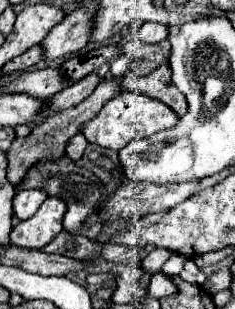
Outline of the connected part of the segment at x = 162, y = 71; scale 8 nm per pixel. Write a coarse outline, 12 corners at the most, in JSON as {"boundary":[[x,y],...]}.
{"boundary":[[167,62],[149,76],[127,72],[121,84],[167,104],[179,116],[187,100],[171,82]]}

